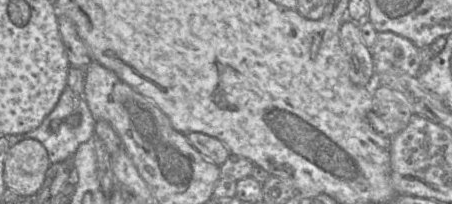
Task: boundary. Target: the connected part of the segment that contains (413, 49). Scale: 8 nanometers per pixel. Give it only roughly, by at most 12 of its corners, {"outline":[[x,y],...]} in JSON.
{"outline":[[377,32],[370,48],[412,77],[421,72],[419,48],[393,32]]}

